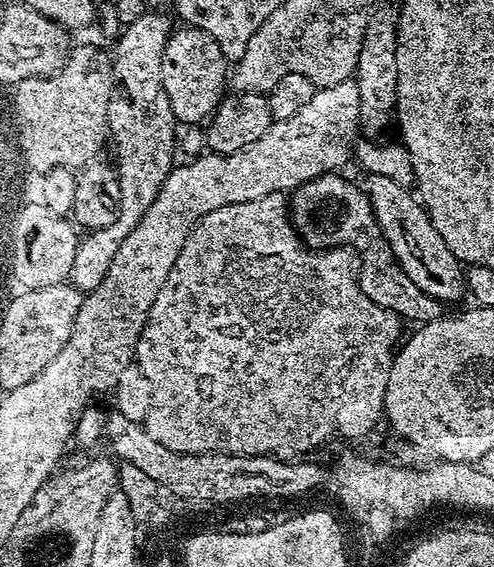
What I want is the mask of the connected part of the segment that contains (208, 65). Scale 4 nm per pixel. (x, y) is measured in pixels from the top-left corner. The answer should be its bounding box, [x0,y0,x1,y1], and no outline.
[162,26,230,126]

